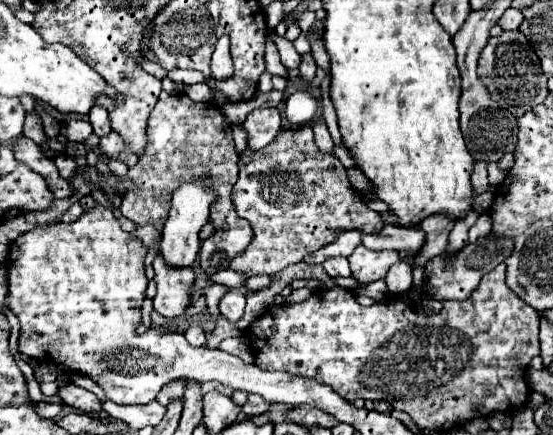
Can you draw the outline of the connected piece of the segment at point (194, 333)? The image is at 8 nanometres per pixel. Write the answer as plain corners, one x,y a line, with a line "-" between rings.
190,326
186,332
184,332
186,340
192,344
192,346
204,346
206,342
206,332
200,328
200,326

